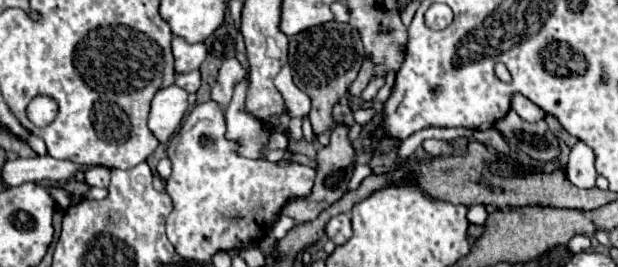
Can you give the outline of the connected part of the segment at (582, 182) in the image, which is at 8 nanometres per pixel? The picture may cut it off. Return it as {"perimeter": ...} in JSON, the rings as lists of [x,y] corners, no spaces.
{"perimeter":[[[578,142],[572,152],[566,166],[566,176],[572,184],[578,188],[592,188],[596,184],[596,170],[594,170],[594,152],[584,142]]]}

